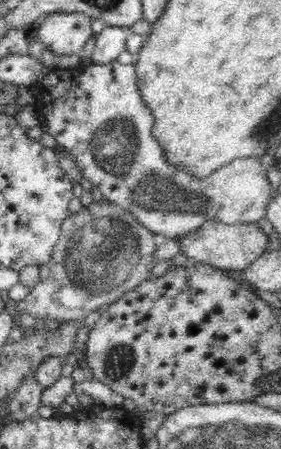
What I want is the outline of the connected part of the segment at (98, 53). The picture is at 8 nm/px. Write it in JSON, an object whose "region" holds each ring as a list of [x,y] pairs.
{"region":[[[106,26],[95,38],[92,61],[95,64],[116,62],[120,52],[125,50],[129,32],[124,27]]]}

